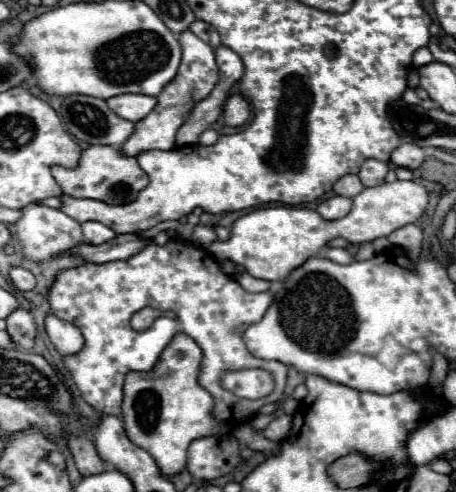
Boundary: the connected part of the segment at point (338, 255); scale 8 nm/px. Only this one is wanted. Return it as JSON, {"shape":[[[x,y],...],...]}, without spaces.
{"shape":[[[328,248],[328,250],[330,250],[330,260],[332,260],[332,262],[350,264],[350,262],[354,260],[352,250],[346,250],[346,248]]]}

